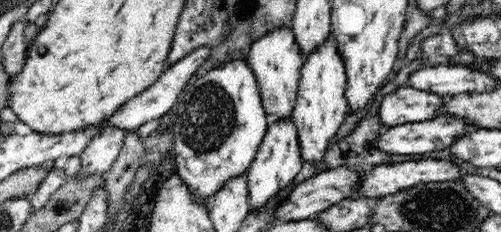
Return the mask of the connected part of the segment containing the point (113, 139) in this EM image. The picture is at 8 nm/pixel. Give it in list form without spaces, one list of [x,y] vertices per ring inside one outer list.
[[[113,125],[106,127],[97,137],[89,140],[85,150],[79,155],[82,167],[80,176],[104,174],[112,169],[121,152],[127,132]]]

